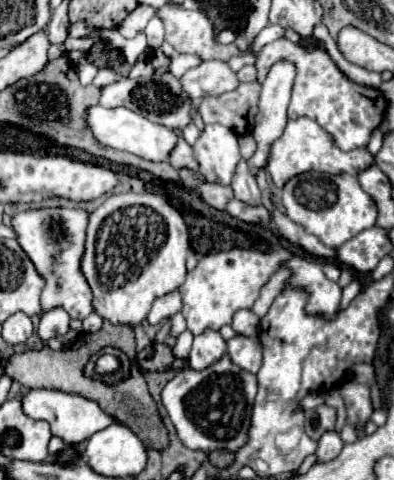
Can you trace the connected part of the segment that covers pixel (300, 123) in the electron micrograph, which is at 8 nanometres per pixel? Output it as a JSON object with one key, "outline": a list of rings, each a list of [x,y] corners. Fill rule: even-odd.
{"outline":[[[300,117],[300,119],[288,121],[282,137],[274,141],[266,171],[270,173],[274,185],[282,189],[288,183],[288,179],[306,171],[320,171],[320,173],[330,173],[330,175],[340,175],[340,173],[358,175],[360,171],[366,171],[372,165],[376,165],[376,159],[374,155],[368,153],[368,149],[360,147],[352,151],[342,151],[340,147],[336,147],[332,135],[328,135],[316,121],[308,117]]]}

